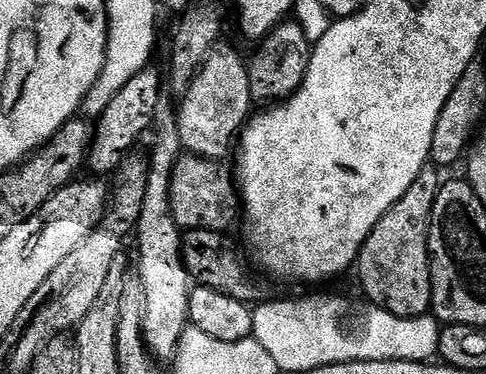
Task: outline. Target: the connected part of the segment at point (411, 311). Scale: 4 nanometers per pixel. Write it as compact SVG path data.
M394 210L379 218L357 255L355 273L361 279L361 288L372 307L381 308L399 318L415 318L426 315L433 307L429 212L401 211Z

